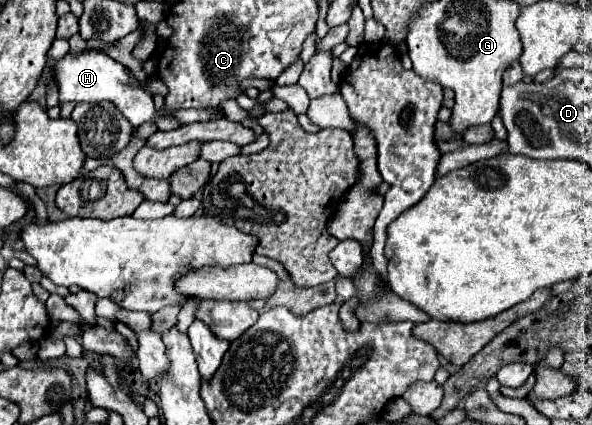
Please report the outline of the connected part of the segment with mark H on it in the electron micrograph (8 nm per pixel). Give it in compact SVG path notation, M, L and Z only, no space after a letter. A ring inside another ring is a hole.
M91 50L79 56L65 54L61 60L55 62L55 80L59 86L59 100L61 102L103 102L109 100L121 110L121 114L129 120L133 130L137 130L143 122L149 122L157 116L157 110L153 106L151 94L133 84L131 76L125 72L125 68L111 60L107 54Z

